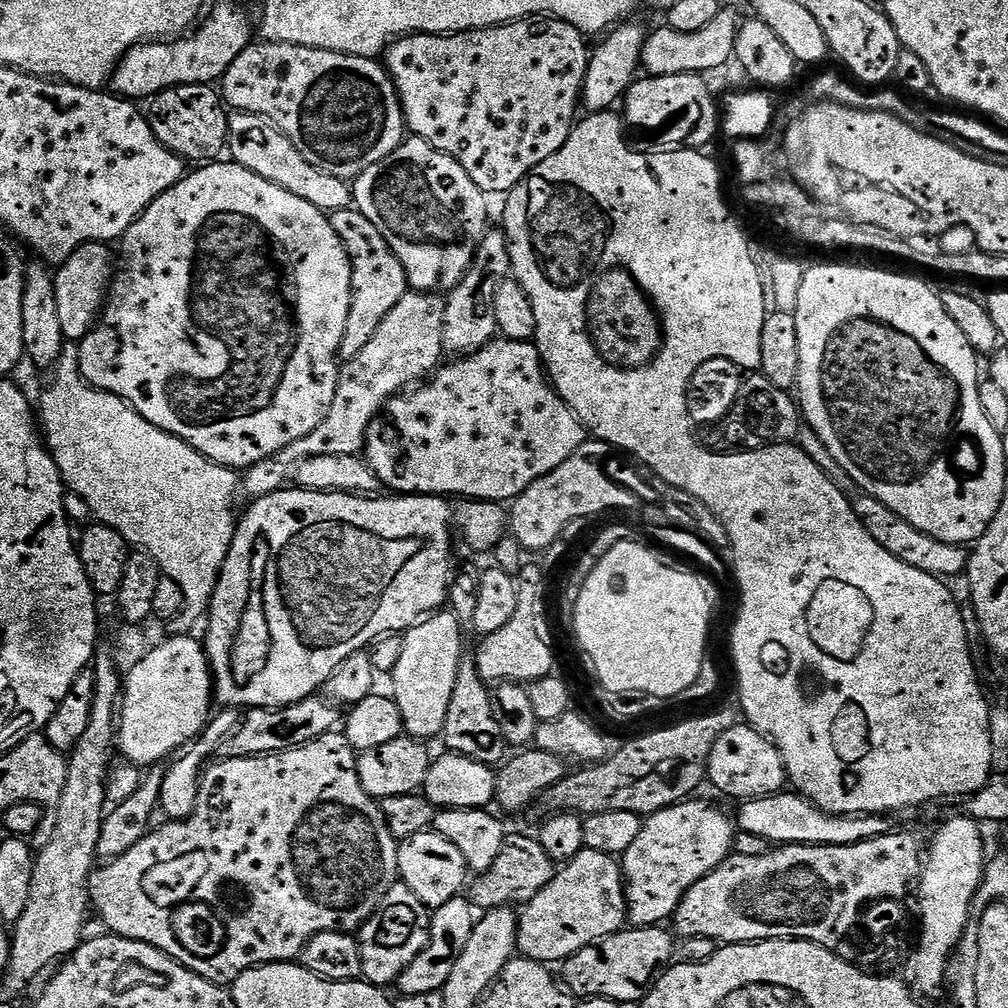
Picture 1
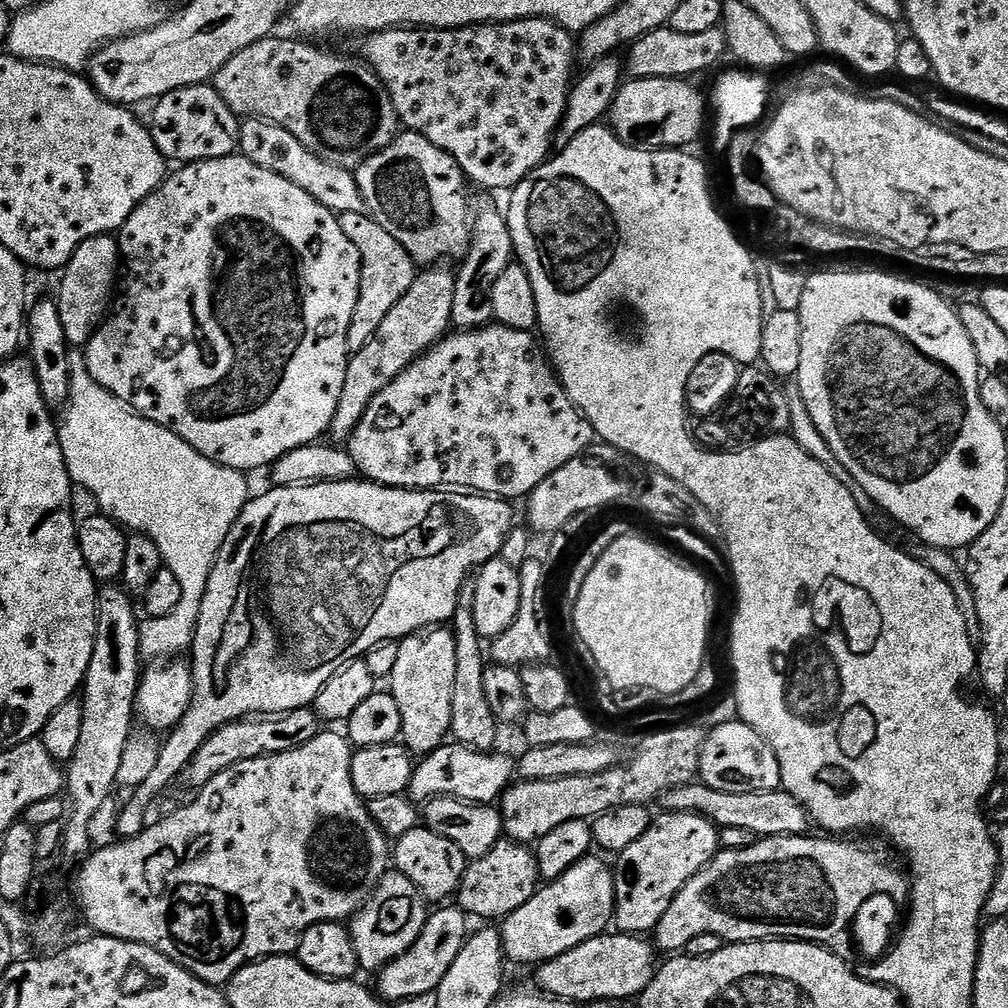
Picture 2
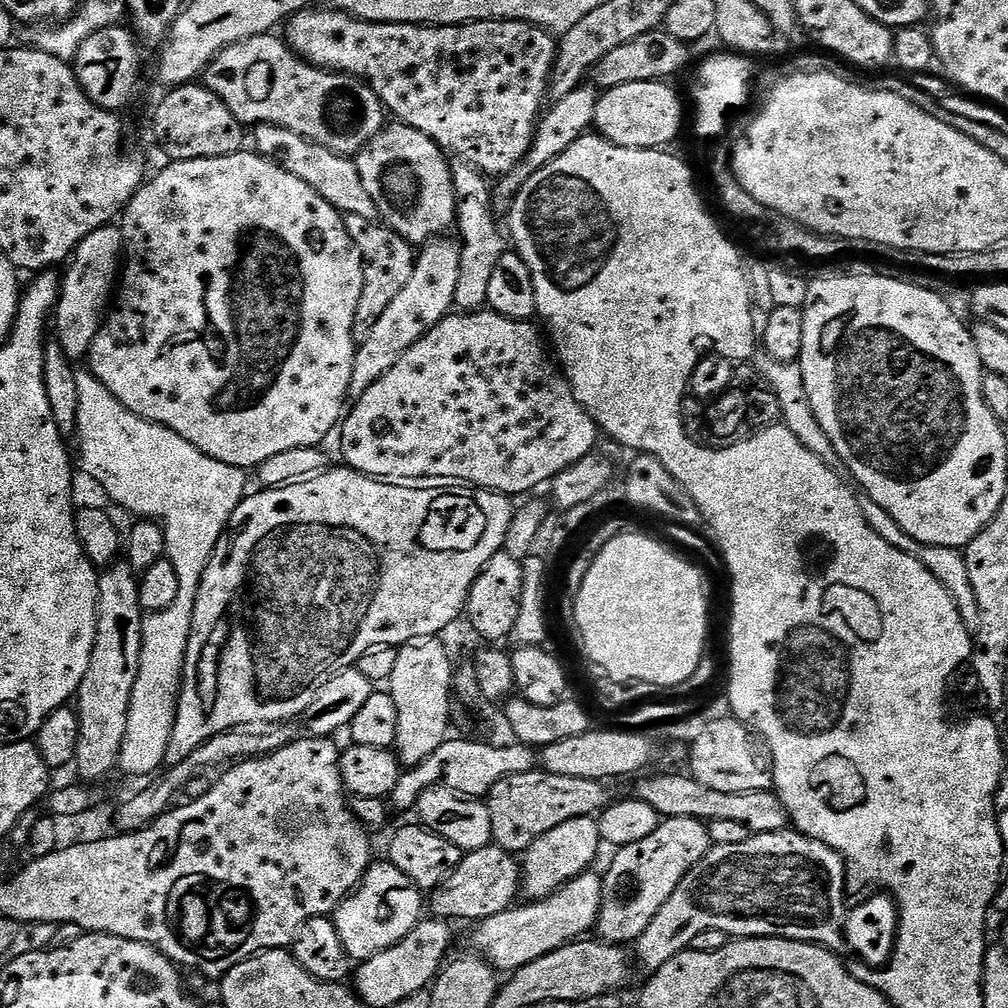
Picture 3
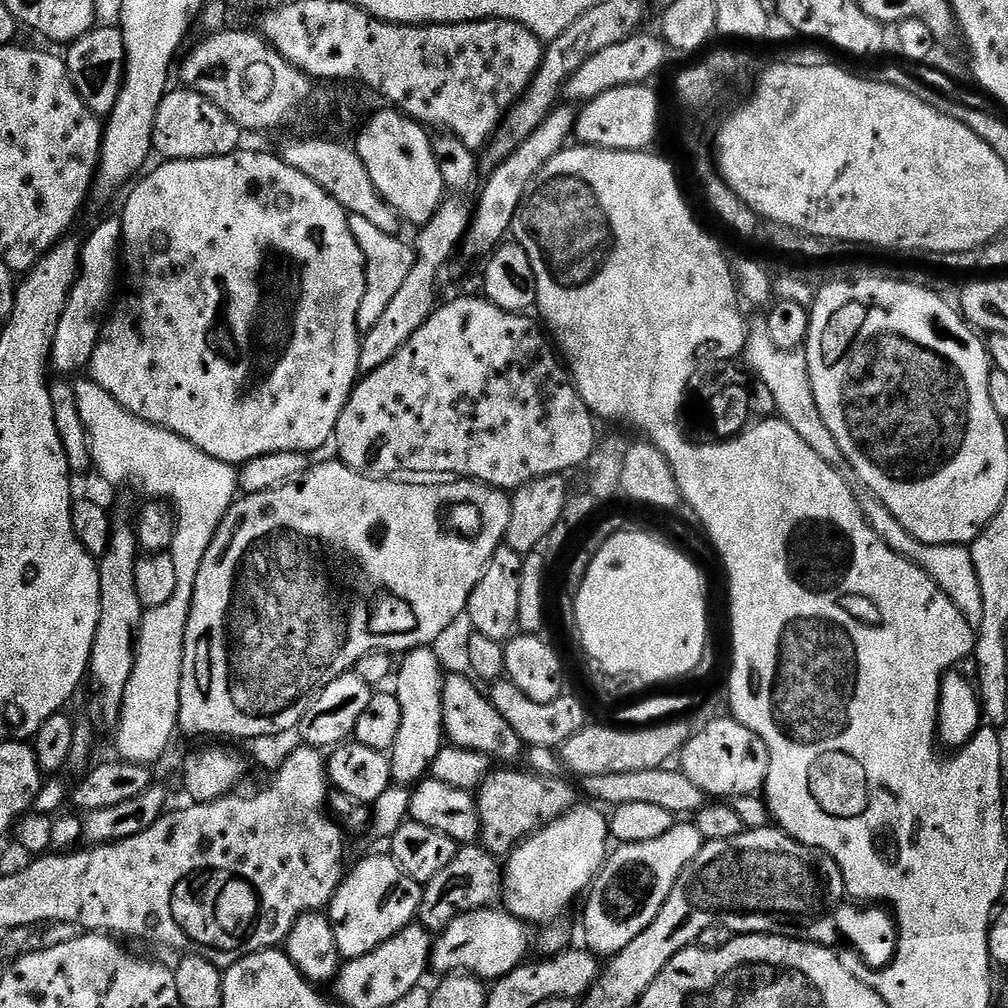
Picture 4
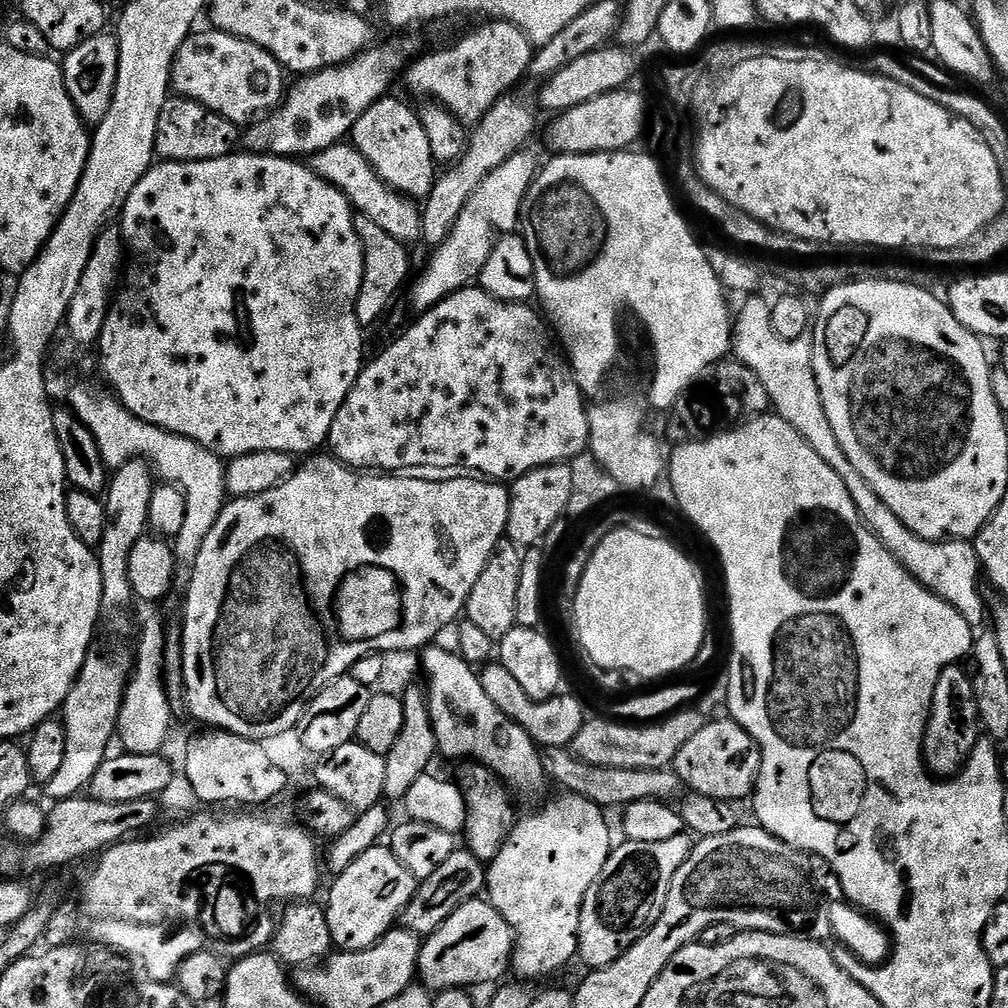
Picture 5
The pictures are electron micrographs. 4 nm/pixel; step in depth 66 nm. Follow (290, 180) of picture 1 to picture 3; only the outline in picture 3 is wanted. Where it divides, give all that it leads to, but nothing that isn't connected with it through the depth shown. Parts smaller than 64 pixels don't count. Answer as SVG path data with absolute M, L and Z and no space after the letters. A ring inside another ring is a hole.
M257 124L255 151L265 156L270 162L282 166L286 174L294 174L294 178L302 178L310 190L314 190L330 206L334 206L344 216L358 214L358 218L370 218L371 220L380 220L380 211L378 206L374 206L374 198L370 198L366 186L362 186L362 174L358 174L358 166L355 159L351 156L339 156L326 146L318 146L298 134L294 130L279 128L273 124Z

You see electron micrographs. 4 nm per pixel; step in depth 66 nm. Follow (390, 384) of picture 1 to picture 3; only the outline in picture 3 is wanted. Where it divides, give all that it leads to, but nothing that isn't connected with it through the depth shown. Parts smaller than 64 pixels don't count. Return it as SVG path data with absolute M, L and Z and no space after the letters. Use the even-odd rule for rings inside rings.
M445 234L428 241L419 249L414 274L410 274L410 282L406 282L403 290L386 306L382 318L374 322L374 330L366 334L364 340L359 341L354 358L354 370L350 374L349 397L361 396L414 342L421 340L427 332L445 316L453 311L458 290L458 270L462 266L462 244L455 235Z

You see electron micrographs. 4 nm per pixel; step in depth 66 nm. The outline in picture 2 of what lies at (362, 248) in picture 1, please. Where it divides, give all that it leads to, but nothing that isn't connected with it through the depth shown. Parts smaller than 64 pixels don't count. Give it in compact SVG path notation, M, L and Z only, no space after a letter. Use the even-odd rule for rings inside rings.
M367 211L362 212L341 212L339 213L342 234L358 246L360 255L360 293L358 294L358 306L354 306L354 318L350 322L348 331L349 353L360 352L374 334L378 334L378 326L386 319L386 314L398 306L398 298L410 290L418 275L418 265L412 255L393 238L378 222L368 215Z

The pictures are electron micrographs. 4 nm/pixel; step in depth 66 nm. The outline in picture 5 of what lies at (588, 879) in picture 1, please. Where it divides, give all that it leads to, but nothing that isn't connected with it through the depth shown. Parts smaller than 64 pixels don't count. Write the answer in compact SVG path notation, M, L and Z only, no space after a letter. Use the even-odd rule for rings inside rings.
M477 898L467 900L434 934L430 934L420 945L420 966L418 969L418 980L424 988L439 994L448 991L449 988L471 989L471 984L492 984L503 981L504 975L509 975L510 965L512 963L512 950L514 947L514 933L512 928L498 914L498 910L487 899Z

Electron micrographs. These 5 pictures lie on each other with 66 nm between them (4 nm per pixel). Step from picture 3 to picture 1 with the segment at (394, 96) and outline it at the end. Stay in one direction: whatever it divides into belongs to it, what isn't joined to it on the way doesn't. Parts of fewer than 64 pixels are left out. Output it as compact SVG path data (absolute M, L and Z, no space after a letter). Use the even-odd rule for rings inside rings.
M529 18L469 32L414 32L389 44L382 63L396 83L407 131L454 158L484 193L507 194L570 138L588 73L590 44L584 40L585 33L565 20Z

